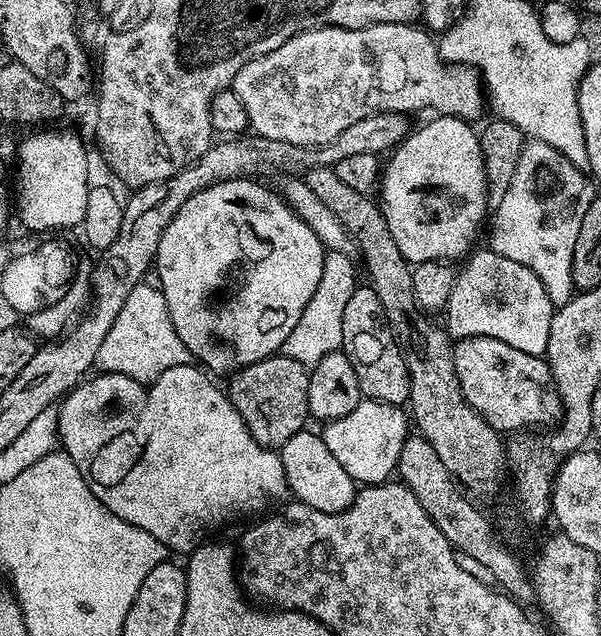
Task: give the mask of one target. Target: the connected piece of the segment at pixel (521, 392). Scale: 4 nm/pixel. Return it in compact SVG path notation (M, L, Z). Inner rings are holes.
M471 337L456 340L453 345L453 367L457 373L457 383L461 383L461 391L473 407L501 435L510 435L516 431L527 431L532 427L551 427L563 416L563 404L559 402L559 394L551 381L551 372L546 360L539 355L526 354L509 347L501 339L489 337Z

